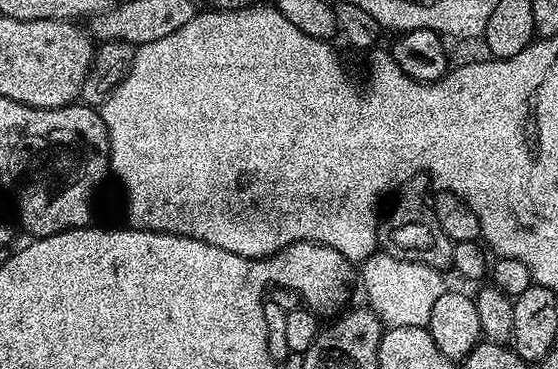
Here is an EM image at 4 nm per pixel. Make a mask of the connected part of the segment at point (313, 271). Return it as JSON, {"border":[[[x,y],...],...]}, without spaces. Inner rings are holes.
{"border":[[[297,241],[272,256],[246,258],[244,267],[252,267],[254,278],[258,281],[259,295],[264,297],[266,288],[270,286],[294,289],[303,304],[322,319],[337,318],[349,306],[352,283],[356,281],[353,262],[347,260],[340,251],[318,241]]]}

